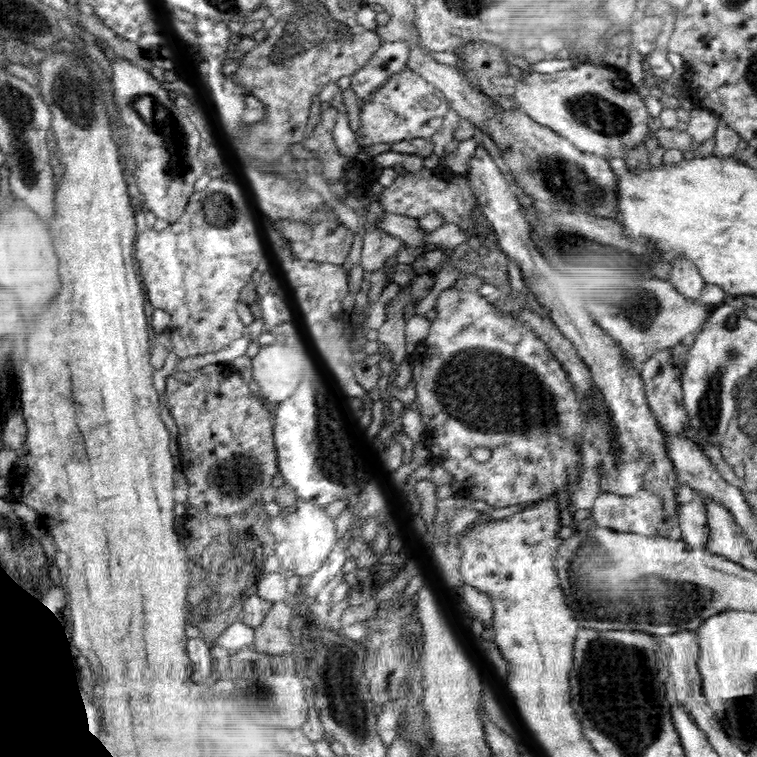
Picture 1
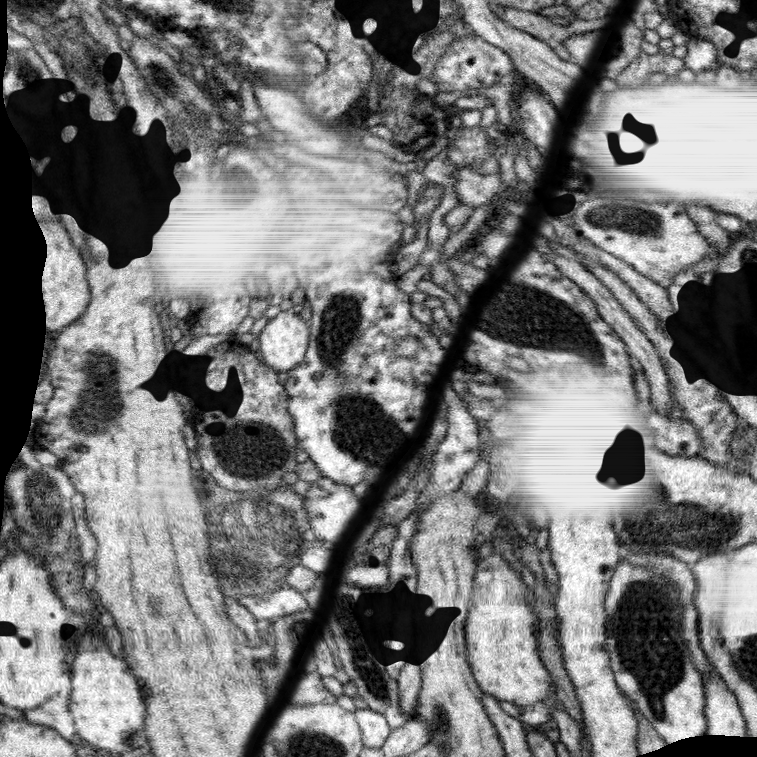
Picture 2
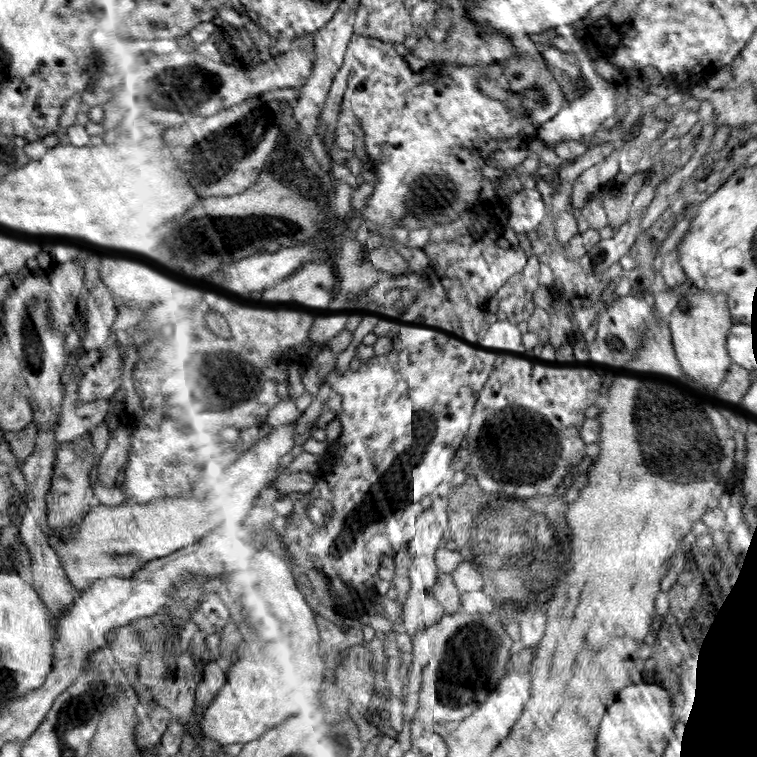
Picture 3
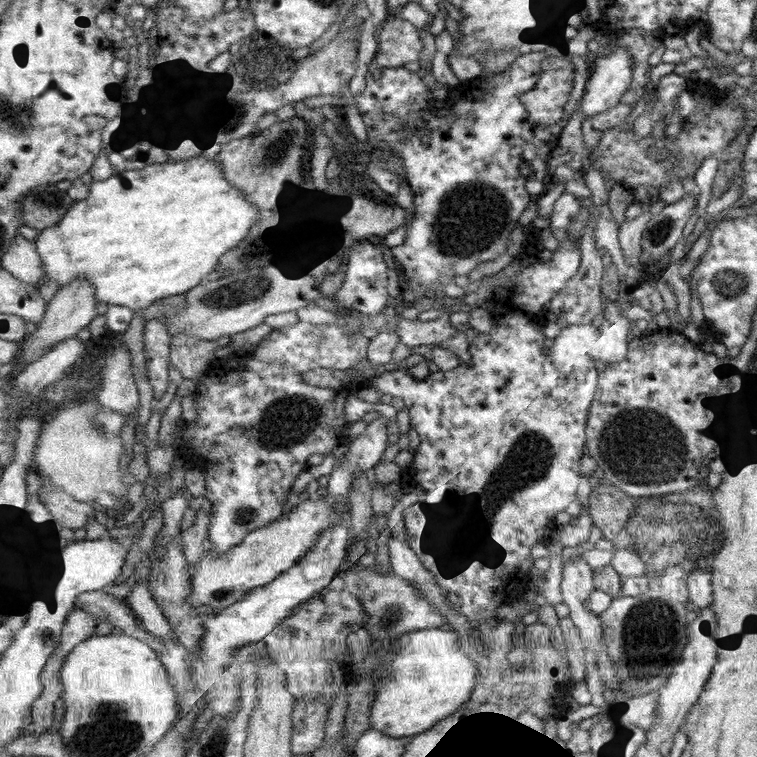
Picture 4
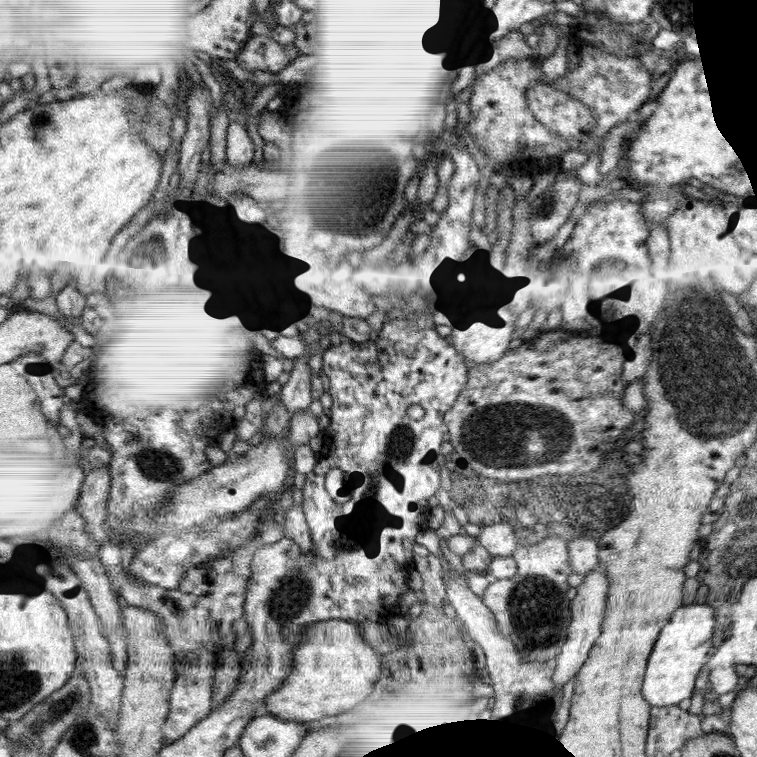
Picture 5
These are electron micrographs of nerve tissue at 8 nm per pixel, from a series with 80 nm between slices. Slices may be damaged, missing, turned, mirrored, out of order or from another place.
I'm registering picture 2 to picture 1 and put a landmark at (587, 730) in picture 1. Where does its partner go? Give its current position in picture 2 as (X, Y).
(614, 666)

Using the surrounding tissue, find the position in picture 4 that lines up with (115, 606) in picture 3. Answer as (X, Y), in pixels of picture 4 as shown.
(226, 644)

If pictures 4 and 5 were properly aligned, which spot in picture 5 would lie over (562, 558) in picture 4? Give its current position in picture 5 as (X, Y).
(434, 544)

